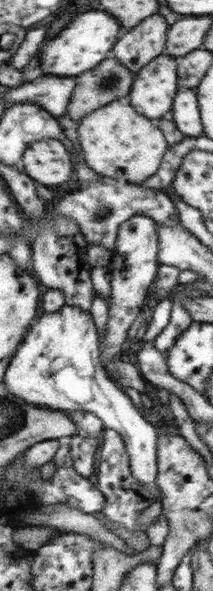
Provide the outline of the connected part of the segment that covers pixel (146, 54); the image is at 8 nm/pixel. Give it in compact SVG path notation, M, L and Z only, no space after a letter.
M149 17L147 21L143 21L143 25L133 27L121 37L115 45L115 55L112 56L138 73L167 51L167 31L169 25L165 17Z

